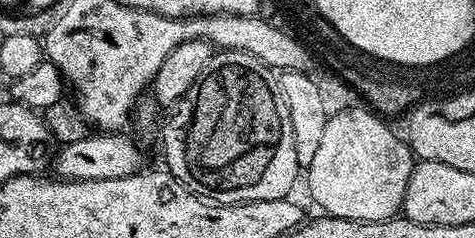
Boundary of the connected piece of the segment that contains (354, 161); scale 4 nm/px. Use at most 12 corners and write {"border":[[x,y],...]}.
{"border":[[379,114],[328,117],[305,182],[324,215],[400,213],[413,155]]}

